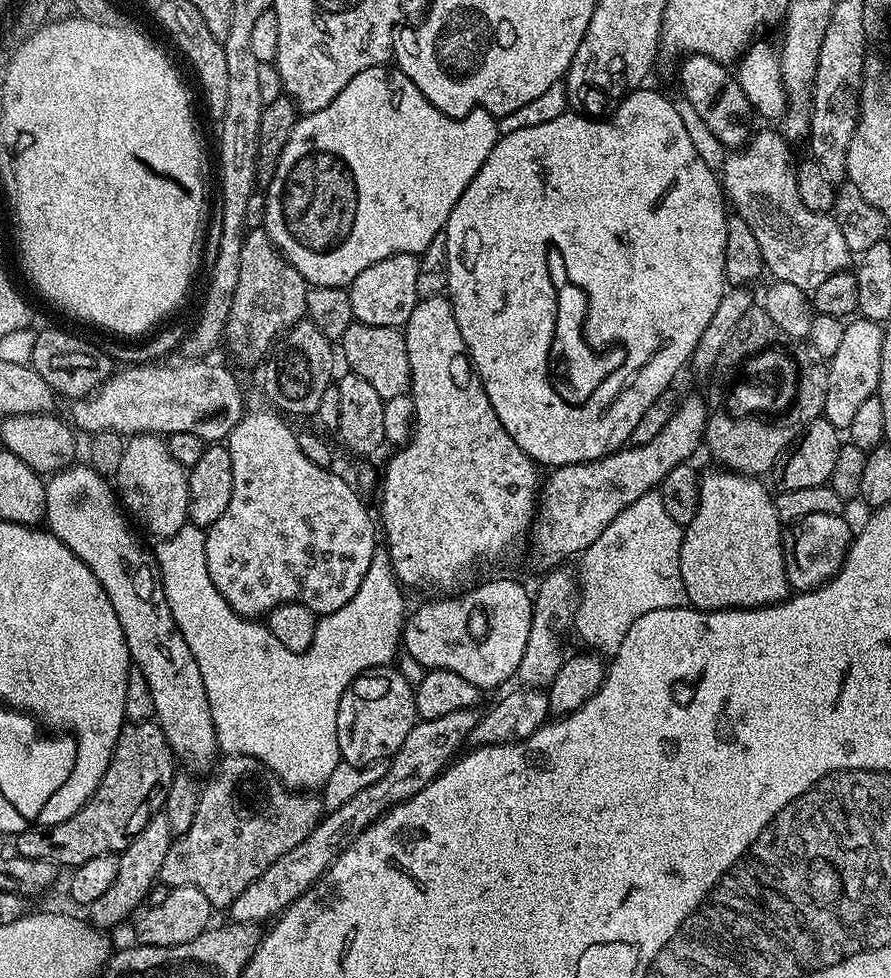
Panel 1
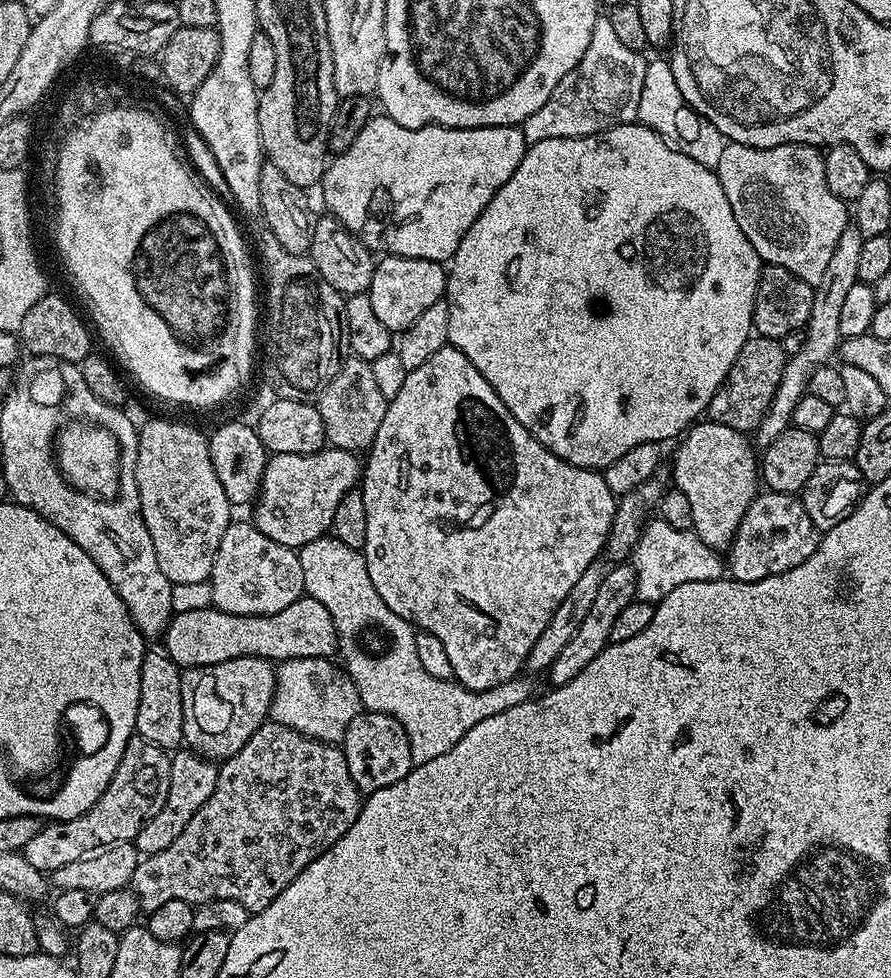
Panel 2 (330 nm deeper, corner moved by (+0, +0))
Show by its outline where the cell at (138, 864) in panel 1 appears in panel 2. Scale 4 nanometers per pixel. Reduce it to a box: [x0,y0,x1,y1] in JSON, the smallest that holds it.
[134,750,218,857]

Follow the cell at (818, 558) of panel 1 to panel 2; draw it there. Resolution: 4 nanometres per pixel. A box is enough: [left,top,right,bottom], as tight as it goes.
[726,491,821,582]

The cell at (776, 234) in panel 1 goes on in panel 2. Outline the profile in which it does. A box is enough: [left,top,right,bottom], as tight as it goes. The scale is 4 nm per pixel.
[714,142,850,286]

